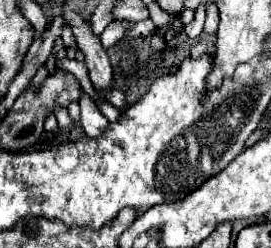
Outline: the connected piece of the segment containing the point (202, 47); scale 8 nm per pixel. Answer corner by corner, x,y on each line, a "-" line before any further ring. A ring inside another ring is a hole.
201,40
193,46
191,58
201,58
203,54
209,54
211,60
215,58
215,40

